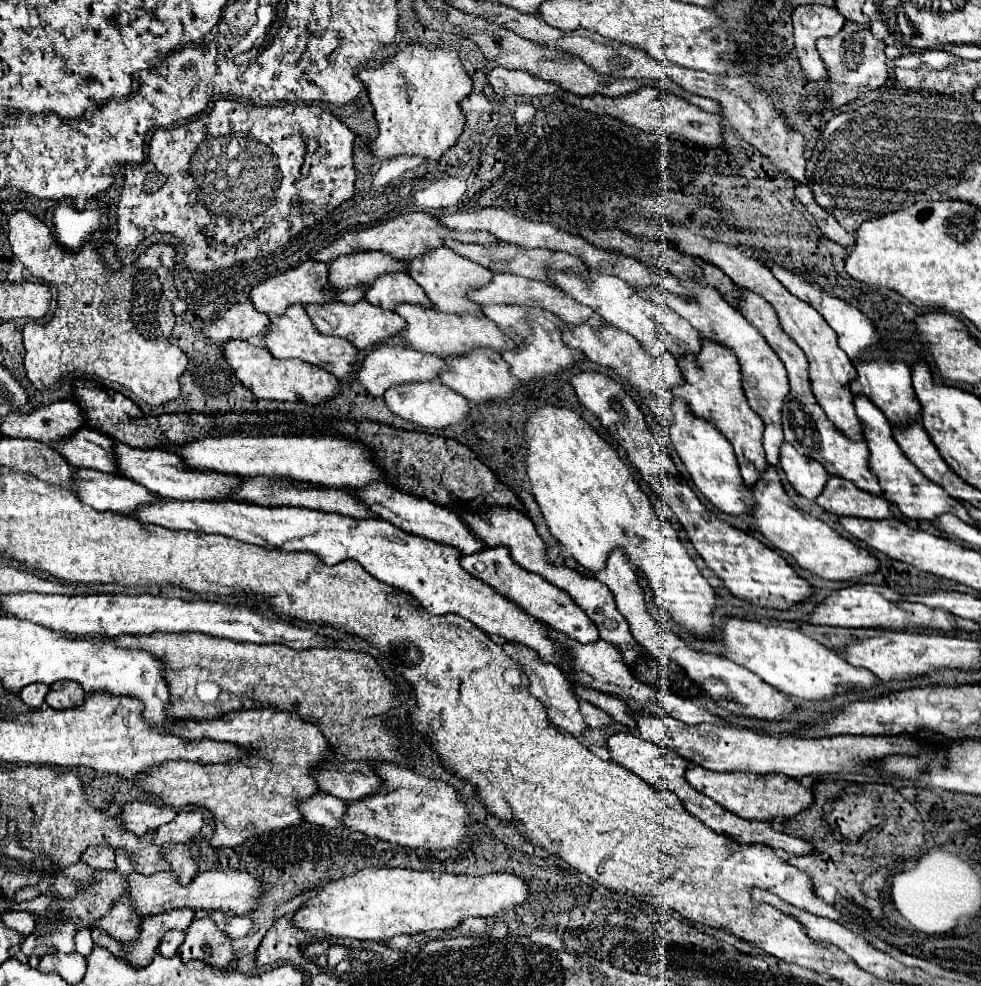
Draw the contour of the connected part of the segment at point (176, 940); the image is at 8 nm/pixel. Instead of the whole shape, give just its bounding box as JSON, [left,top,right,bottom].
[157,930,184,957]

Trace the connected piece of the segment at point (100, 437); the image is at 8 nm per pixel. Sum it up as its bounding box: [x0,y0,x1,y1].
[55,427,119,473]

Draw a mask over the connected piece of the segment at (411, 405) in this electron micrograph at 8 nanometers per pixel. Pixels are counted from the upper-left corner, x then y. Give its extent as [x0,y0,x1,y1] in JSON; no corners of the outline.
[385,379,471,429]

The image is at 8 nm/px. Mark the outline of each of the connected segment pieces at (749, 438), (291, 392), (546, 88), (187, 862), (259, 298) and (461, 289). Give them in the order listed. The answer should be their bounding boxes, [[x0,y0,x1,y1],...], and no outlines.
[[675,341,769,487],[223,341,341,405],[489,67,559,97],[163,843,197,883],[251,261,333,315],[409,247,493,315]]

